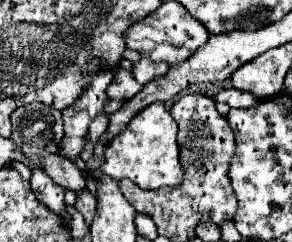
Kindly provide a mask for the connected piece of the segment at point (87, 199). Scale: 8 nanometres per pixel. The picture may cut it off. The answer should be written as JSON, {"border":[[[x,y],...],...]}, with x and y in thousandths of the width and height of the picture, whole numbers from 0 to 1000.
{"border":[[[301,781],[267,789],[260,806],[267,806],[267,822],[260,822],[260,864],[288,888],[295,930],[308,930],[315,905],[322,905],[322,888],[329,888],[329,814],[322,814]]]}

